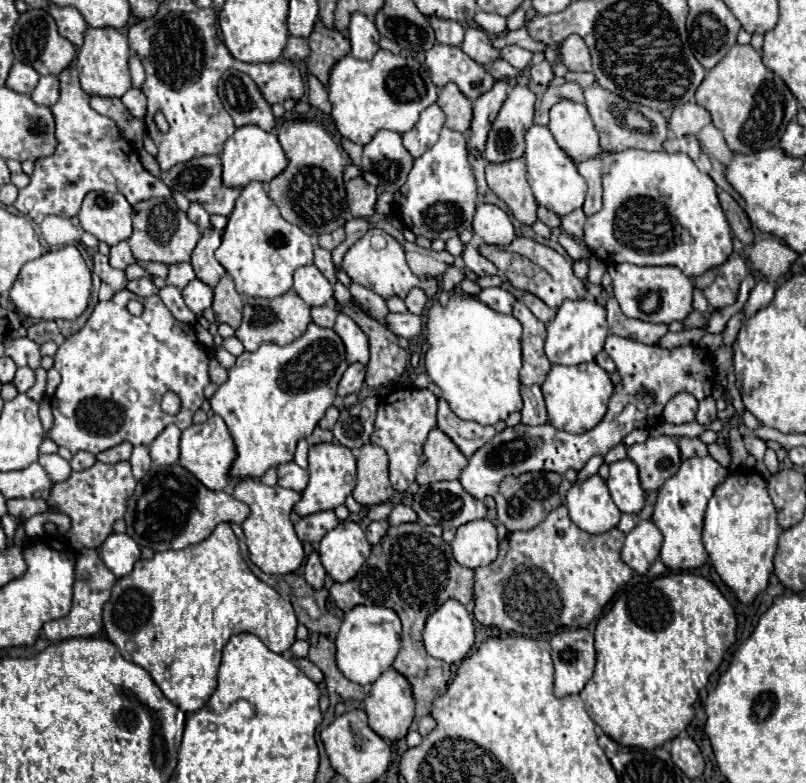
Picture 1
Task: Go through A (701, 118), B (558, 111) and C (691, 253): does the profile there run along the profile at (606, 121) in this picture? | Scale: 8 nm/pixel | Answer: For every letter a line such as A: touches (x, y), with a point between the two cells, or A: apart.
A: touches (668, 125)
B: touches (595, 127)
C: touches (634, 148)

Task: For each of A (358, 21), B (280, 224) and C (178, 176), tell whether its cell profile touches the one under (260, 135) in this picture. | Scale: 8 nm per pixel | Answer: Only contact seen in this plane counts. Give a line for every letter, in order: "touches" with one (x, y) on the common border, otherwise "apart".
A: apart
B: touches (255, 181)
C: touches (221, 178)

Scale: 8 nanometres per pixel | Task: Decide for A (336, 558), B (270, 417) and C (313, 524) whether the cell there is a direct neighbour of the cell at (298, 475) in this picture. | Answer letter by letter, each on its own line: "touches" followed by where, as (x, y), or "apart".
A: apart
B: touches (284, 463)
C: apart

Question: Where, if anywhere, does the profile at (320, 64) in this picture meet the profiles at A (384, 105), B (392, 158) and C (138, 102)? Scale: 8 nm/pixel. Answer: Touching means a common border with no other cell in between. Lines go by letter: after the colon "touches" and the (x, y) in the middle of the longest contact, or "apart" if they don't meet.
A: touches (333, 67)
B: apart
C: apart

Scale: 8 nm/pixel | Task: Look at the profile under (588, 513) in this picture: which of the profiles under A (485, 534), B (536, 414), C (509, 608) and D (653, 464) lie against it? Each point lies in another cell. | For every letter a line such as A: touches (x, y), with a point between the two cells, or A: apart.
A: apart
B: apart
C: touches (583, 529)
D: apart

